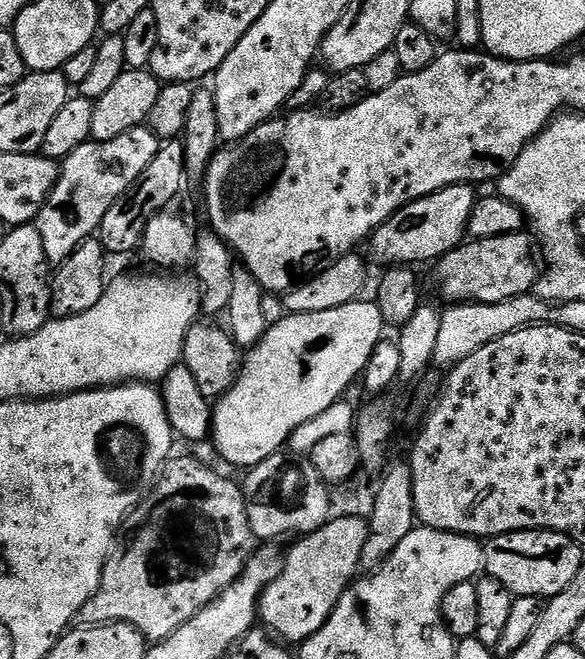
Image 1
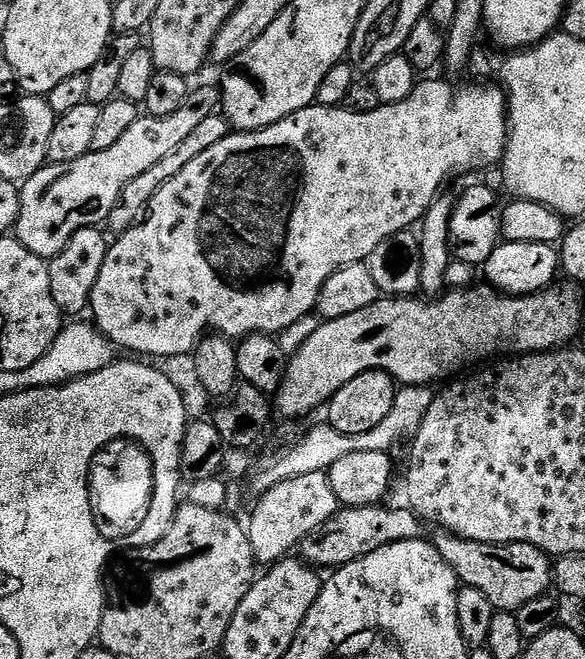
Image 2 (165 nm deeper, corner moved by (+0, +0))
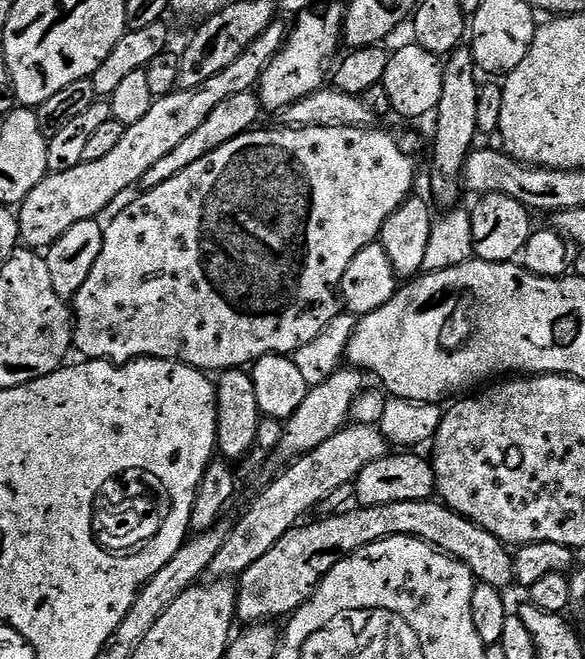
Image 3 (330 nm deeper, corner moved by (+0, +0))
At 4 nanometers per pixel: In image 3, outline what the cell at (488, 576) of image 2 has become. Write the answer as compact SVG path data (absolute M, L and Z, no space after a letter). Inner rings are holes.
M432 498L415 500L414 502L390 502L369 508L352 506L349 512L340 512L337 516L328 516L325 520L316 520L313 524L307 523L301 523L289 530L282 538L278 538L278 542L274 542L274 546L270 546L270 550L266 550L266 554L262 554L262 558L258 558L258 562L254 562L254 566L250 566L245 572L240 573L236 584L236 615L241 621L272 622L275 621L275 616L291 617L298 607L296 596L300 596L299 598L311 596L316 587L320 585L321 580L324 579L324 575L339 560L349 556L351 552L358 551L362 546L385 540L391 536L413 536L419 540L424 540L433 548L438 548L448 556L461 560L472 571L473 577L480 584L488 584L492 588L504 590L507 589L507 584L511 585L514 580L514 556L506 545L498 538L494 538L494 534L490 534L485 528L479 528L466 517L459 516L447 504L437 502Z

